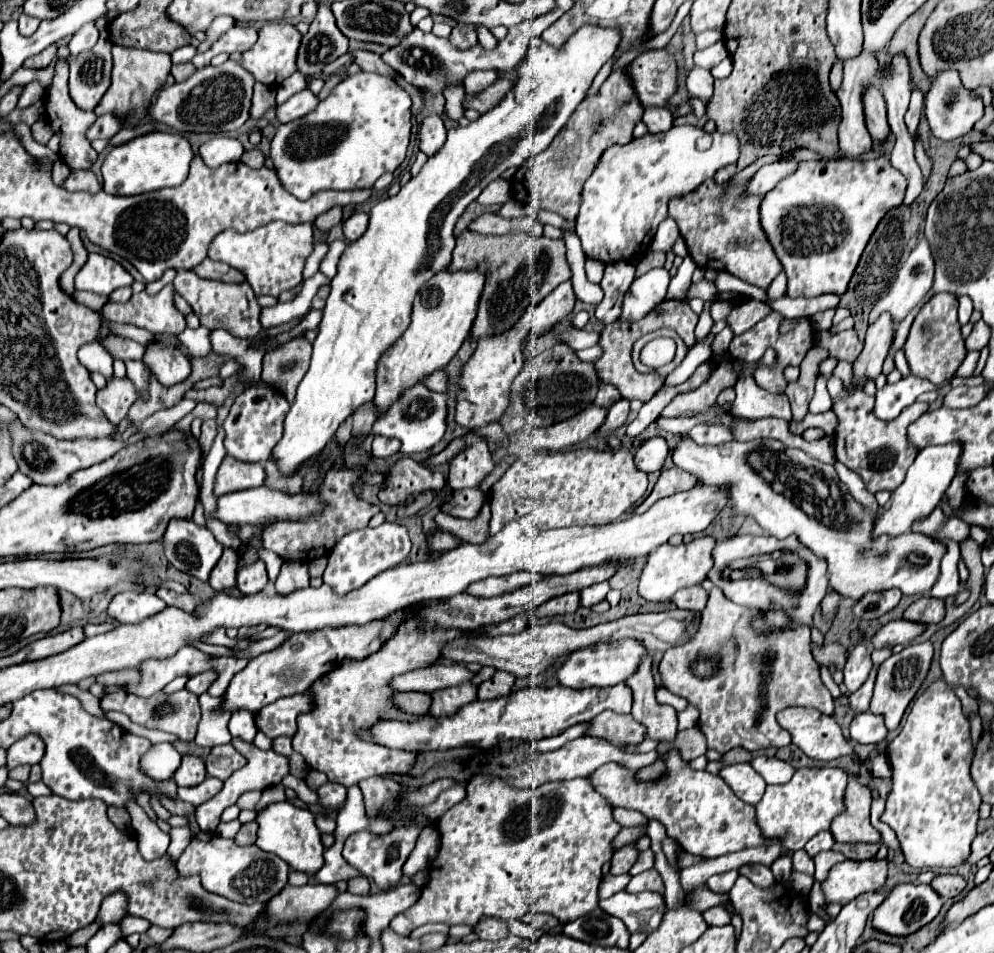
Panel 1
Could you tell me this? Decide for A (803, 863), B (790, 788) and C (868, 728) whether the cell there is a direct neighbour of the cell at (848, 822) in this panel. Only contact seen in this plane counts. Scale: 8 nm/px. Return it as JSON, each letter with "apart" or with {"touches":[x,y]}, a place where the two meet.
{"A":"apart","B":{"touches":[844,804]},"C":"apart"}

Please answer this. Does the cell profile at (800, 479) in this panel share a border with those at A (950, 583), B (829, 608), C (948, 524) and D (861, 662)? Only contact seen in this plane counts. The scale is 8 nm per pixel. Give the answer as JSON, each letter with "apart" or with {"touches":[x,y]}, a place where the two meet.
{"A":{"touches":[939,567]},"B":{"touches":[837,592]},"C":{"touches":[922,533]},"D":"apart"}

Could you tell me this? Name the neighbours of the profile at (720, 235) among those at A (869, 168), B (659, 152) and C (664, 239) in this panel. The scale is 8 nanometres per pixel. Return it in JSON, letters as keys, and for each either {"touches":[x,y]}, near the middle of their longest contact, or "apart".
{"A":{"touches":[767,235]},"B":{"touches":[684,194]},"C":{"touches":[676,223]}}

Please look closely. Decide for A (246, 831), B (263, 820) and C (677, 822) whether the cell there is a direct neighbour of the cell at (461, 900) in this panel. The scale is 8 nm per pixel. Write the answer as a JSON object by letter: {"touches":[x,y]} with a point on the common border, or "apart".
{"A":"apart","B":"apart","C":{"touches":[599,793]}}

